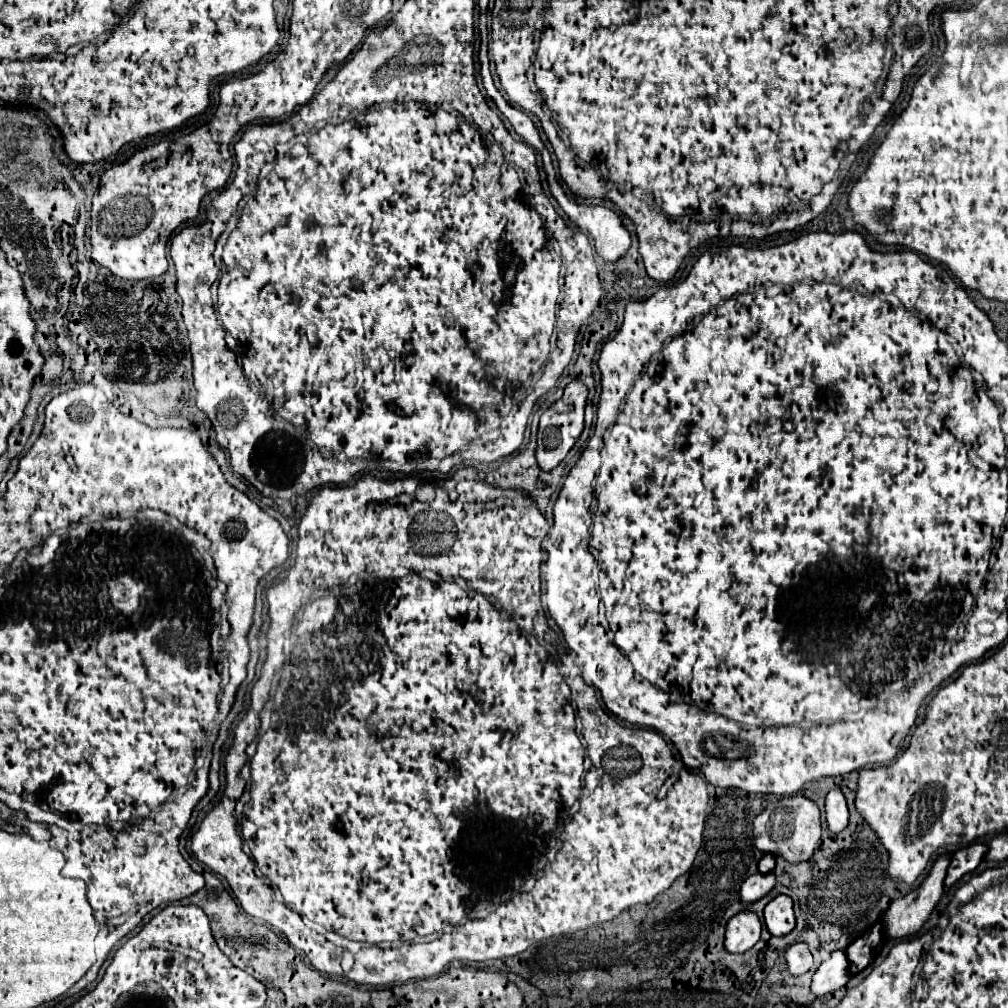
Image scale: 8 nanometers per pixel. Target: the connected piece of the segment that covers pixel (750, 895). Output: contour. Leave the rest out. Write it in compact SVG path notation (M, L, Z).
M756 872L754 876L750 876L742 888L740 888L740 898L742 902L756 902L760 900L764 894L768 894L776 884L776 876L774 872L768 872L766 876L762 876L760 872Z

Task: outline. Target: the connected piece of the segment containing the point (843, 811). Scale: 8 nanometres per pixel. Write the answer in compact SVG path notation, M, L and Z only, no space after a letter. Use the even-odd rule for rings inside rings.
M838 788L830 790L826 796L826 822L828 822L832 834L838 834L848 826L846 798Z

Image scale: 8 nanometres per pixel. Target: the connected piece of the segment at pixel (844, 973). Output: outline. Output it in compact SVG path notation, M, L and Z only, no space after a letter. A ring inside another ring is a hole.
M834 950L816 970L812 980L812 992L816 996L824 996L830 990L842 988L850 980L850 962L844 950Z

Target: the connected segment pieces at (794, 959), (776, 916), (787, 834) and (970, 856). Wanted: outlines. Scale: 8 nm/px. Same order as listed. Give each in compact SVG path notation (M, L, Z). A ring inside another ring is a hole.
M796 942L786 950L786 962L788 962L788 970L794 976L800 976L804 972L808 972L812 968L812 954L808 950L806 942Z
M778 894L774 900L768 902L764 908L764 920L772 936L786 936L794 930L794 910L792 910L792 898L786 894Z
M788 796L774 800L774 814L770 808L764 808L762 814L754 820L754 838L756 848L764 854L784 856L788 862L796 864L802 860L810 860L816 846L820 844L820 810L818 804L806 796Z
M970 844L968 848L960 848L954 852L948 876L946 876L946 888L950 888L954 882L958 882L966 872L972 872L984 858L986 854L986 844Z

